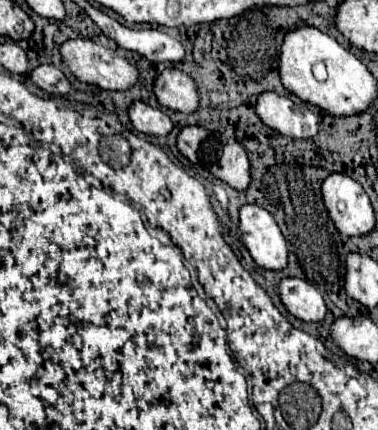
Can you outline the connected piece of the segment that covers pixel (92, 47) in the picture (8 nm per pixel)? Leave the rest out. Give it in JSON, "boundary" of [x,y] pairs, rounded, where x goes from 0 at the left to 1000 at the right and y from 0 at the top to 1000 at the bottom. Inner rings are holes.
{"boundary":[[[183,91],[177,100],[161,105],[161,128],[167,128],[167,142],[172,151],[188,160],[188,170],[220,188],[220,193],[241,193],[241,198],[257,198],[267,207],[283,207],[283,212],[336,212],[347,207],[362,184],[368,184],[368,160],[357,151],[347,151],[336,137],[315,133],[304,119],[294,119],[288,109],[272,109],[272,105],[257,105],[246,100],[241,91]]]}

